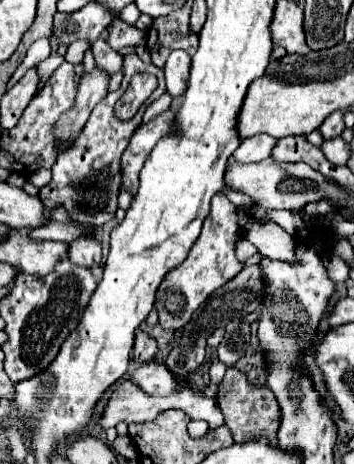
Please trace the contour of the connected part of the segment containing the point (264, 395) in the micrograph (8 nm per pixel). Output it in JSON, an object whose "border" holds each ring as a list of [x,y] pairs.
{"border":[[[227,368],[225,378],[219,384],[219,408],[225,416],[225,424],[229,426],[233,440],[243,444],[253,436],[265,432],[273,446],[277,446],[277,430],[281,422],[281,408],[277,398],[269,388],[257,388],[247,382],[247,376],[235,368]]]}

